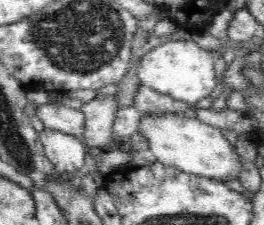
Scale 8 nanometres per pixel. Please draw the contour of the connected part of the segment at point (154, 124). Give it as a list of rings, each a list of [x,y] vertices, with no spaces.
[[[141,113],[136,132],[140,132],[149,141],[151,152],[161,164],[205,178],[239,180],[243,163],[221,129],[202,123],[196,118],[187,118],[183,113]]]

